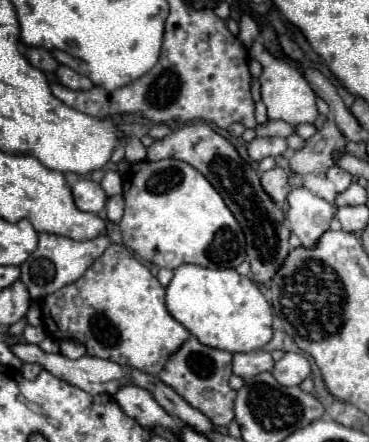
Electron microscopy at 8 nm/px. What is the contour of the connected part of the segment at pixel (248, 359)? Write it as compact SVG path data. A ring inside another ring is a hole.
M255 350L255 352L247 352L247 354L235 354L233 356L233 374L241 376L241 378L251 378L257 376L259 372L271 372L273 368L273 358L269 352L265 350Z

